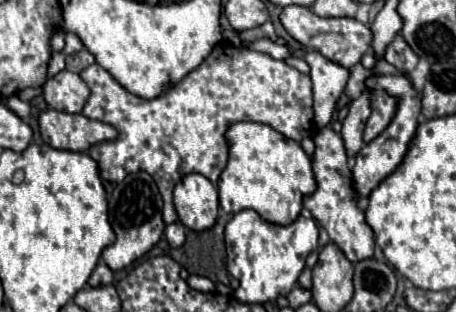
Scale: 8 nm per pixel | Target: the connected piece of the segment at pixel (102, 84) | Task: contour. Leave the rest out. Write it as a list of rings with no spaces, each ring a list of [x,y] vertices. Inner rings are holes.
[[[229,41],[219,43],[195,71],[153,101],[131,95],[97,63],[83,69],[81,79],[91,89],[83,115],[109,123],[119,131],[115,141],[89,149],[89,155],[97,161],[101,177],[119,183],[129,173],[147,171],[155,179],[163,197],[165,223],[177,221],[173,187],[185,175],[203,173],[213,185],[217,185],[229,159],[229,143],[225,137],[229,125],[239,121],[259,121],[299,143],[305,137],[313,137],[317,131],[313,121],[311,77],[265,53],[235,49]]]

